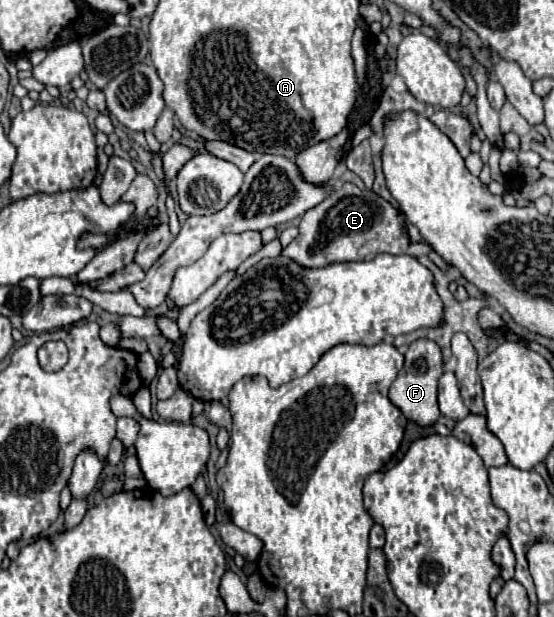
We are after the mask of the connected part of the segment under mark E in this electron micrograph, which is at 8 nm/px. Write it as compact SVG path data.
M342 184L332 196L310 208L300 220L300 234L286 248L282 256L292 258L302 268L324 268L336 262L360 260L360 248L370 240L380 240L380 252L404 254L410 246L406 232L406 216L374 190L358 188L356 184Z

